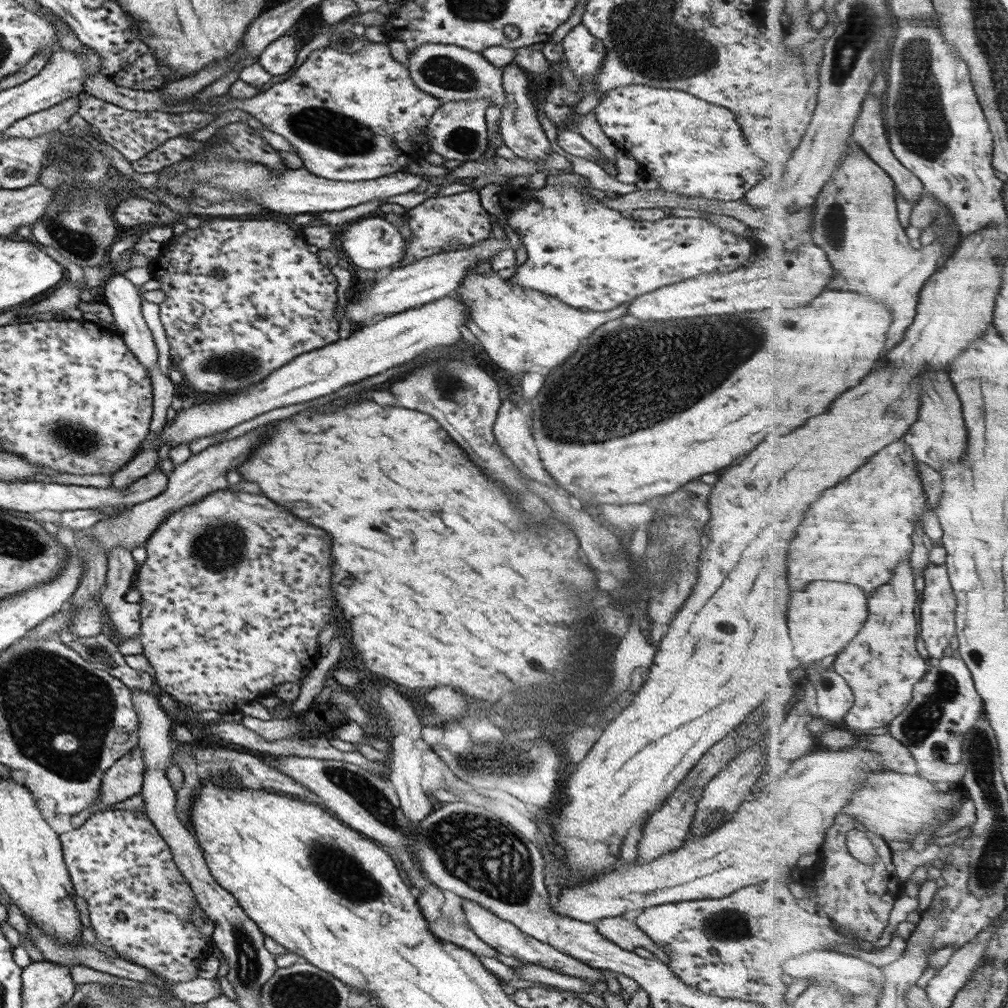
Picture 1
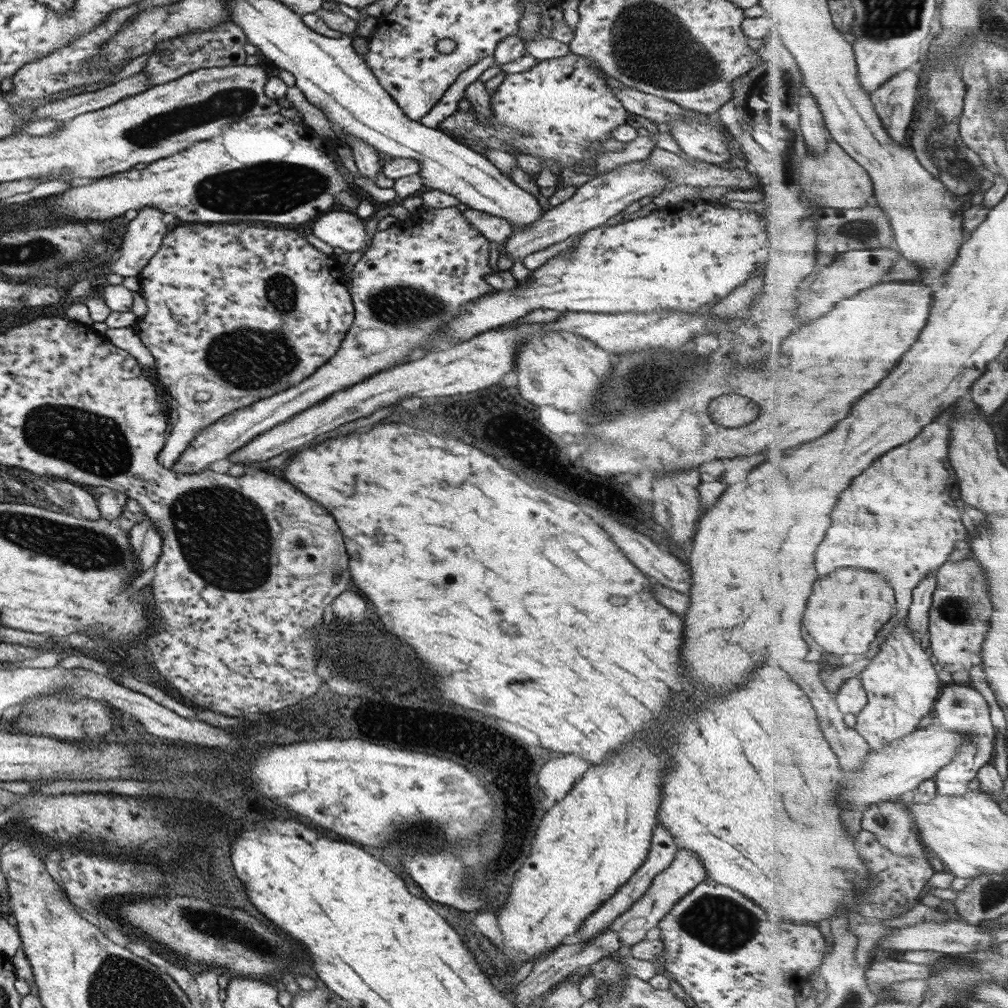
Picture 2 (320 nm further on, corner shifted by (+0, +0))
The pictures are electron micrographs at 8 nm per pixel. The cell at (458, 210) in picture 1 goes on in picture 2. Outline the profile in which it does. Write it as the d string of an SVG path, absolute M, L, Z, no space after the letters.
M423 204L404 222L395 222L385 230L376 230L370 245L353 264L350 272L350 283L346 284L350 293L354 317L351 326L347 329L335 356L325 362L319 370L315 370L309 378L301 380L297 386L283 390L271 398L263 398L229 414L218 418L213 424L202 428L194 437L187 449L185 449L176 462L169 468L174 473L185 472L195 474L214 460L227 458L237 448L241 448L245 442L253 440L257 434L273 428L275 424L291 418L293 414L299 414L301 410L321 402L329 394L337 390L345 390L369 376L373 376L379 370L385 370L399 362L409 362L409 356L413 352L407 350L421 350L421 344L429 340L429 334L435 330L441 330L450 320L453 320L464 304L474 298L493 292L494 289L485 281L485 275L491 274L488 264L489 241L479 234L464 218L462 212L455 206L449 208L427 208Z

